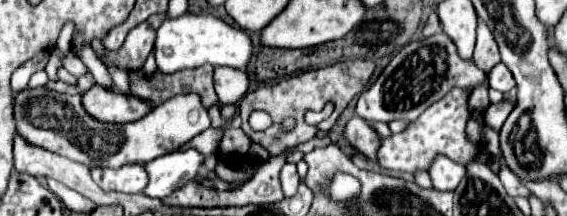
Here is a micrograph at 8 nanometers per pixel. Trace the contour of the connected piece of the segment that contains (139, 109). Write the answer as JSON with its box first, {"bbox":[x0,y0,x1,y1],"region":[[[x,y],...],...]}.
{"bbox":[81,84,151,122],"region":[[[99,84],[91,86],[83,94],[81,102],[87,114],[99,122],[135,122],[151,110],[151,104],[147,100],[125,96],[121,92],[111,94]]]}

